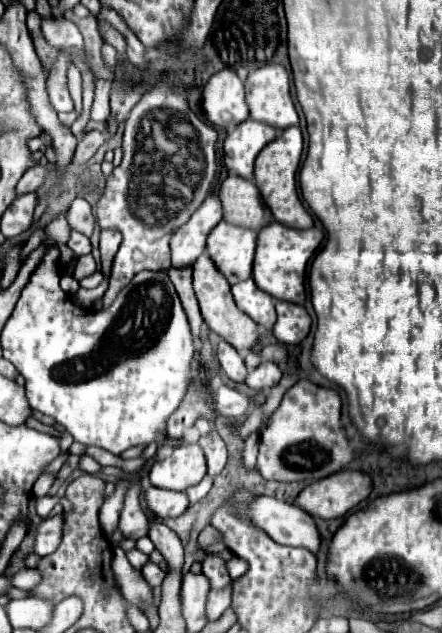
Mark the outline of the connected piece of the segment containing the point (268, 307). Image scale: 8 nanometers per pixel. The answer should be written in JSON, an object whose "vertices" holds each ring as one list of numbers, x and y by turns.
{"vertices":[[252,279,240,281,232,285,232,295,236,305,248,313,256,323,264,325,266,329,272,329,276,323,276,311,274,311,274,297,264,293,256,287]]}

